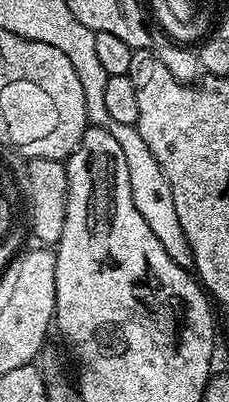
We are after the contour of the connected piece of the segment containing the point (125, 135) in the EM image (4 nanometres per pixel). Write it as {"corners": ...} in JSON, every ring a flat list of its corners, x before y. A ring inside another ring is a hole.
{"corners":[[131,124,108,125,111,134,115,134,115,142,123,149,125,161,127,161,127,174,131,177,131,198,135,198,135,210,143,214,143,222,151,226,155,238,159,238,159,243,179,266,187,269,193,268,193,255,189,249,187,238,183,234,183,226,179,226,179,214,175,214,175,198,171,198,171,186,155,158,151,154,151,149,147,147,147,142,139,134,136,126]]}

